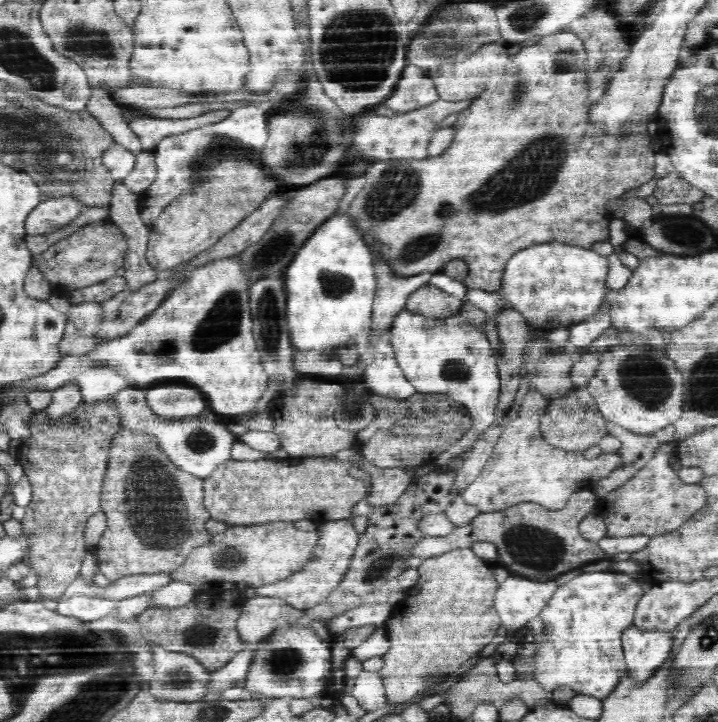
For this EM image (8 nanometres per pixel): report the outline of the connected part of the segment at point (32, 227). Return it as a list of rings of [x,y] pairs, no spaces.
[[[41,201],[27,218],[27,235],[52,233],[82,212],[72,201]]]

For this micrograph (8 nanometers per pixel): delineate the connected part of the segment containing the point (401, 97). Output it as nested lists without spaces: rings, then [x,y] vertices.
[[[408,62],[404,76],[398,81],[396,90],[389,96],[390,102],[386,102],[386,106],[400,112],[412,112],[440,100],[435,82],[428,78],[428,74],[424,76],[424,72],[424,68]]]

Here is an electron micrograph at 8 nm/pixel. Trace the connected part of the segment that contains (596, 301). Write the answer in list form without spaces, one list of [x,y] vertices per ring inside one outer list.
[[[542,242],[514,253],[506,263],[504,295],[508,299],[508,307],[497,296],[480,289],[466,287],[464,298],[490,312],[490,315],[508,308],[515,309],[532,329],[546,332],[569,329],[575,324],[609,314],[612,294],[607,283],[609,270],[609,257],[598,254],[592,248],[562,242]]]

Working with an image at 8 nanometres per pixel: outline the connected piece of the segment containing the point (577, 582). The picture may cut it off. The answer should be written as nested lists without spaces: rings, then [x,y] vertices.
[[[613,570],[584,572],[558,587],[548,604],[540,611],[542,634],[533,640],[533,680],[542,692],[551,693],[558,688],[570,688],[575,695],[590,695],[603,701],[618,690],[627,678],[622,635],[633,625],[635,610],[642,589],[636,579]]]

